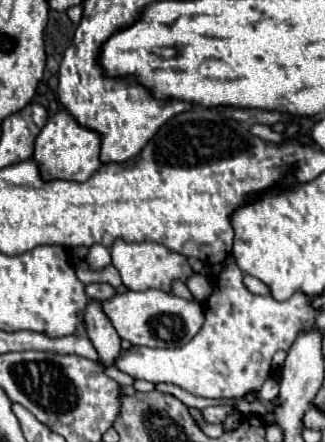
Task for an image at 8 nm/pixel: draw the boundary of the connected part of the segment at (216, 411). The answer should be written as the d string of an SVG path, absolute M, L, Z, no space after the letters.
M210 406L210 408L202 410L202 418L204 418L204 422L220 424L224 420L224 414L228 414L228 412L230 412L228 406Z

